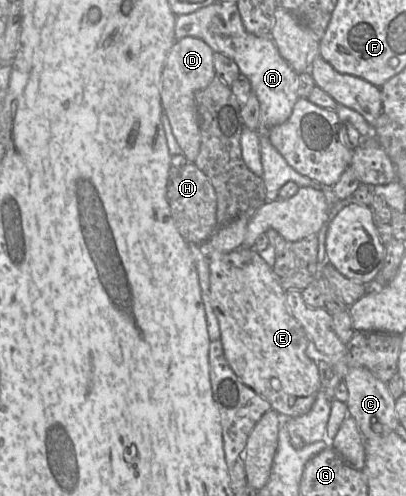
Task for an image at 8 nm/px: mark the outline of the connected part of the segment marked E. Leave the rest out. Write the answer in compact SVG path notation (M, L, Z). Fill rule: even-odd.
M245 246L227 254L208 253L209 299L219 321L224 355L239 380L266 399L281 417L297 417L310 411L320 389L318 363L306 355L310 342L302 325L286 305L286 291L262 256Z

